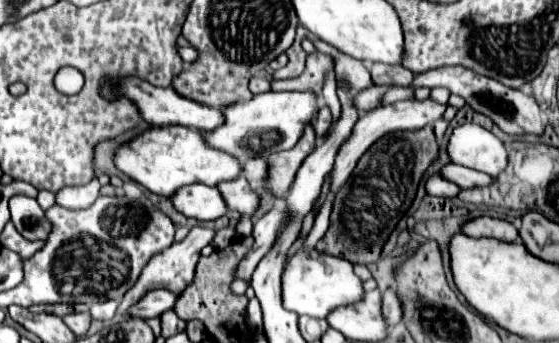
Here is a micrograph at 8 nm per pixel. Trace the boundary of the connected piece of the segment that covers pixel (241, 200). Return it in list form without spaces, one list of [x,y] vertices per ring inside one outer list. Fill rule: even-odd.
[[[239,176],[237,180],[231,180],[229,184],[219,184],[221,194],[225,196],[225,202],[231,210],[239,212],[239,224],[237,234],[239,236],[251,236],[253,232],[253,216],[259,210],[261,198],[259,194],[249,186],[245,176]]]

